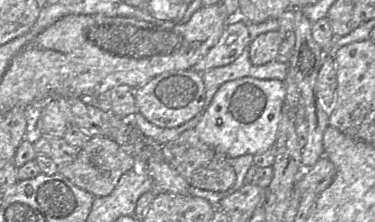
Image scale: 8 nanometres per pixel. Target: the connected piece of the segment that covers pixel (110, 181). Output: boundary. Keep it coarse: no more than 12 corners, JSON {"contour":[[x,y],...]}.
{"contour":[[92,136],[59,172],[94,197],[110,195],[137,159]]}

